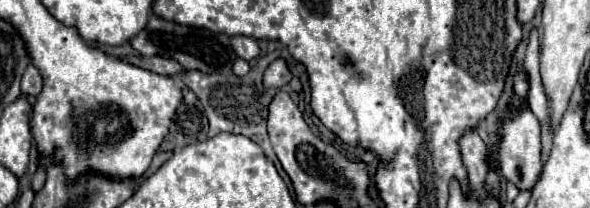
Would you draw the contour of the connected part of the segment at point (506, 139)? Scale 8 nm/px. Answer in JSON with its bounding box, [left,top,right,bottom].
[499,104,541,190]

